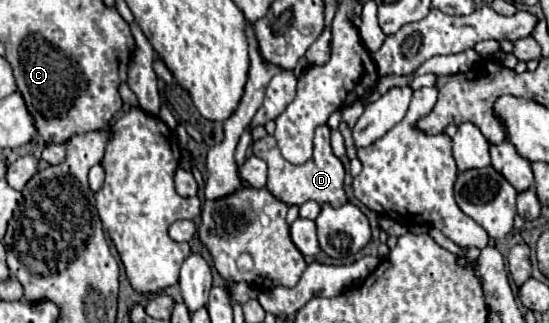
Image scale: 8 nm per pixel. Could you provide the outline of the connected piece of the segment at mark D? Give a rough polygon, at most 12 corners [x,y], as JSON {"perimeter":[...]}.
{"perimeter":[[320,125],[314,155],[286,161],[272,135],[252,143],[266,187],[286,205],[342,207],[344,165]]}

